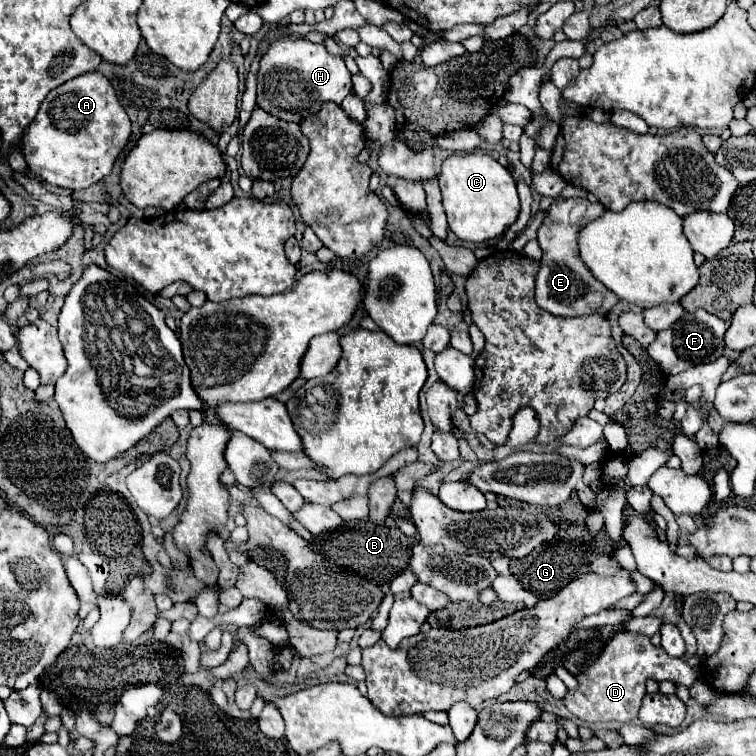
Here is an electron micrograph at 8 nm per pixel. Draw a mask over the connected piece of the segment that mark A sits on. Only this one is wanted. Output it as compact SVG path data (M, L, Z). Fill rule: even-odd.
M88 72L54 88L22 134L22 152L30 172L68 190L88 188L106 178L130 138L130 118L118 104L108 78Z

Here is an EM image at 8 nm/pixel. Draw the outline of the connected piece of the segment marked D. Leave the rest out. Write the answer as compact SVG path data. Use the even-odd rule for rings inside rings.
M620 632L616 634L600 654L600 658L588 666L586 672L578 676L580 688L574 692L568 692L564 698L566 708L586 722L630 722L638 716L640 702L646 694L646 680L672 680L678 684L684 684L690 688L698 676L694 668L690 668L680 658L668 656L662 648L652 646L648 636L634 634L634 632Z

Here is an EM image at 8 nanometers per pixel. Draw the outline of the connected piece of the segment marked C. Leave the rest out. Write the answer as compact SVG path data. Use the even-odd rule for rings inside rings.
M452 154L442 162L442 170L438 174L438 182L440 182L440 190L442 190L442 202L444 202L444 210L448 216L448 228L464 242L474 242L474 244L484 244L490 238L502 236L518 218L520 212L520 198L516 192L516 182L512 178L512 174L498 164L496 158L488 156L488 154Z

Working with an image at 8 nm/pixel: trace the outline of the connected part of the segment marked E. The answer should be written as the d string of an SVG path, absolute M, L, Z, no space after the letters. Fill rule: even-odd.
M556 198L548 208L548 218L538 228L538 244L544 252L542 266L536 276L536 302L542 310L556 316L582 316L582 314L608 314L608 310L618 302L618 298L600 284L582 264L576 248L576 224L570 218L576 200Z

